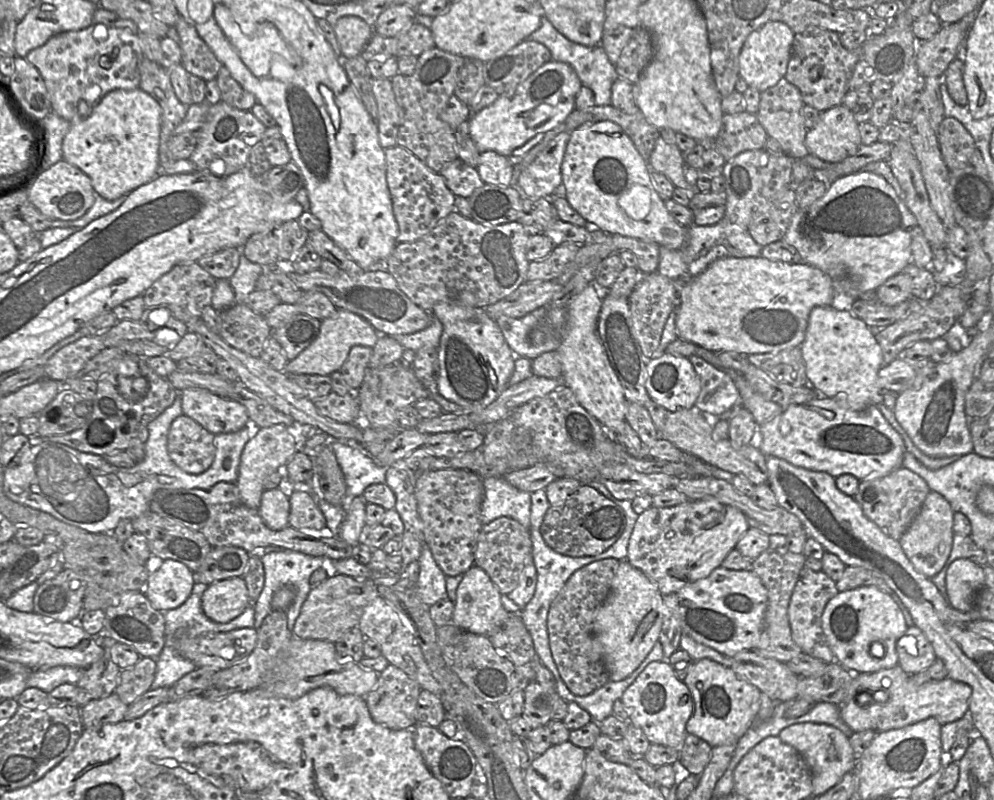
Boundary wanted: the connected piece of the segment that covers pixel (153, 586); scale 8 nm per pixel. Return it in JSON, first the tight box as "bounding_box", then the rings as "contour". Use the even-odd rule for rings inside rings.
{"bounding_box":[143,559,194,612],"contour":[[[165,559],[149,573],[143,593],[154,609],[165,612],[182,605],[194,584],[192,570],[179,561]]]}

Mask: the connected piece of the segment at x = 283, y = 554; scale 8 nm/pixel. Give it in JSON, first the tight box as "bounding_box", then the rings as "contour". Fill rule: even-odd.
{"bounding_box":[250,549,323,631],"contour":[[[286,549],[284,551],[272,551],[261,557],[264,567],[264,586],[254,602],[250,602],[255,611],[255,622],[253,628],[258,629],[266,616],[273,610],[271,601],[274,593],[286,584],[292,584],[296,589],[296,597],[286,610],[287,626],[293,631],[295,621],[300,614],[301,607],[305,602],[312,586],[310,584],[311,574],[323,566],[323,556],[312,556],[298,551]]]}

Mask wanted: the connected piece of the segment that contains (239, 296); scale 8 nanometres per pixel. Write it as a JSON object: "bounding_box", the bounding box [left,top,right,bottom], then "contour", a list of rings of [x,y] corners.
{"bounding_box":[228,247,266,304],"contour":[[[243,247],[236,248],[240,252],[240,263],[236,272],[228,280],[235,294],[235,304],[245,304],[248,295],[256,290],[256,281],[266,267],[248,260],[244,255]]]}

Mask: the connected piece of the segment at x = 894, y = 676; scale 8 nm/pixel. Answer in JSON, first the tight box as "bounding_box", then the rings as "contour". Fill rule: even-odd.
{"bounding_box":[839,665,972,733],"contour":[[[899,665],[883,669],[874,673],[853,674],[853,680],[848,689],[846,701],[839,705],[841,719],[853,732],[873,730],[876,733],[920,722],[934,717],[941,725],[961,719],[969,711],[969,700],[972,688],[949,677],[940,681],[930,681],[922,685],[915,685],[911,675],[907,674]],[[879,690],[888,693],[888,700],[884,703],[873,702],[860,705],[856,696],[861,692],[874,695]]]}

